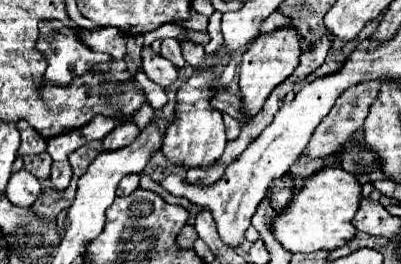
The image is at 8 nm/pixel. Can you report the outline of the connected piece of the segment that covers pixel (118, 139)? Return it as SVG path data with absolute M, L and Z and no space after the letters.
M131 119L123 121L103 139L103 147L105 147L105 151L119 149L119 147L131 143L131 139L135 139L135 135L139 135L139 127Z

